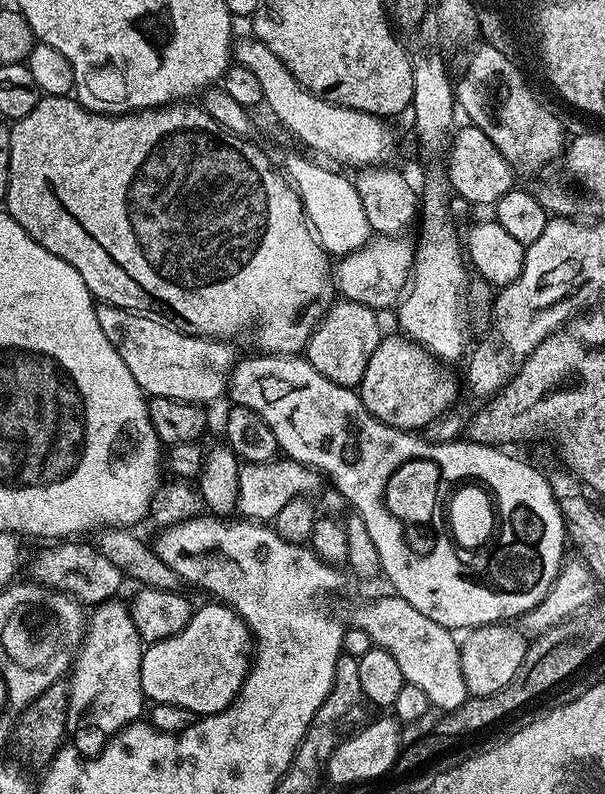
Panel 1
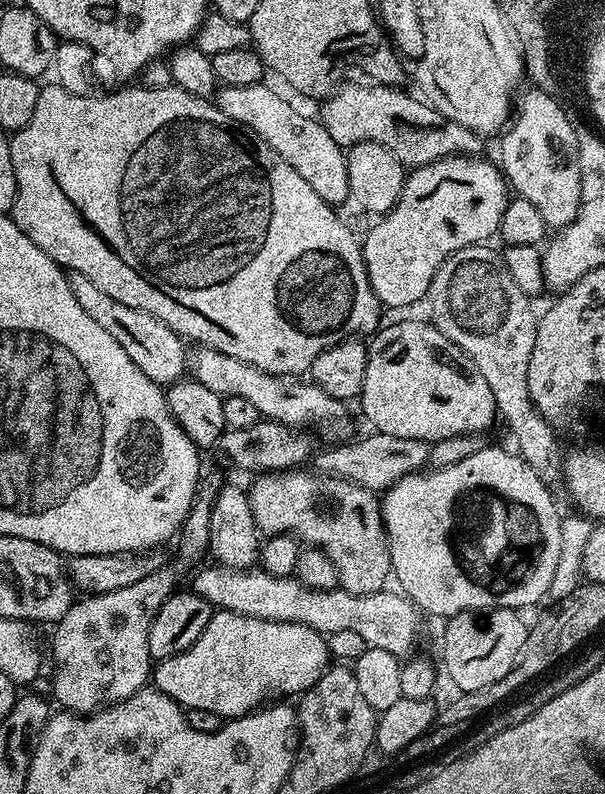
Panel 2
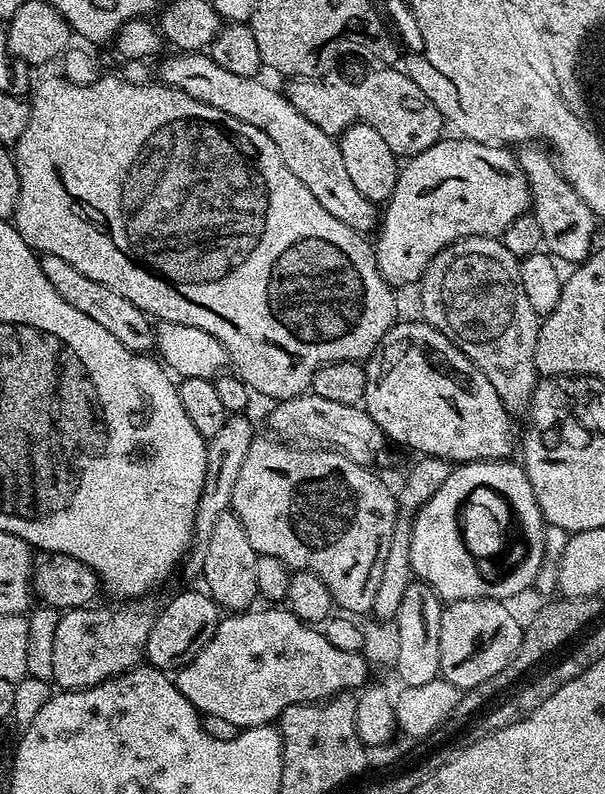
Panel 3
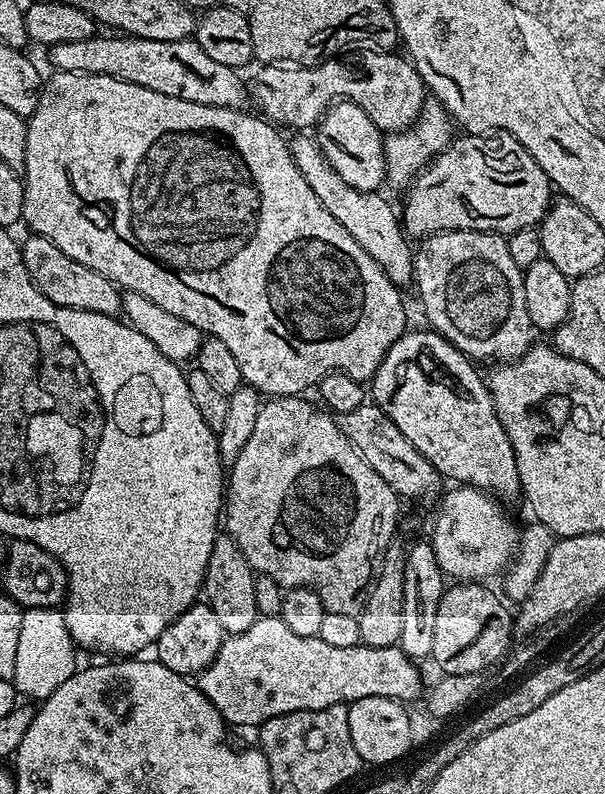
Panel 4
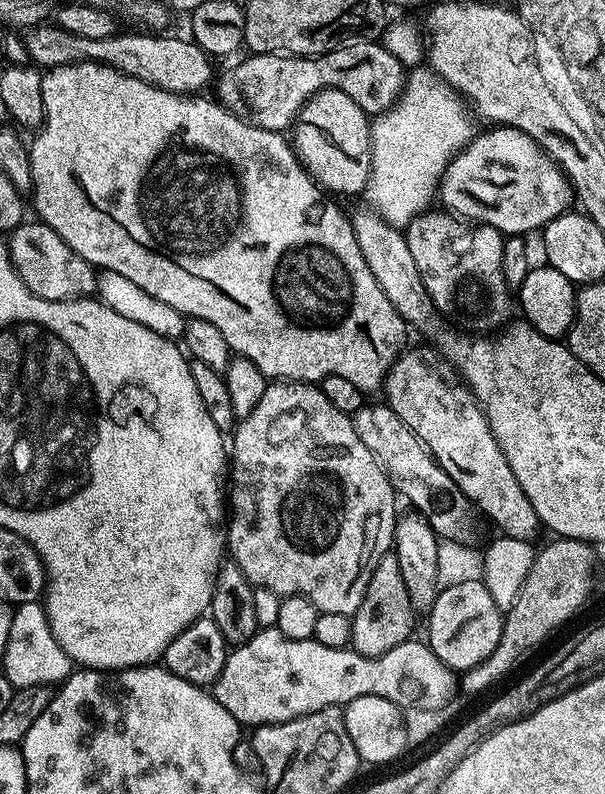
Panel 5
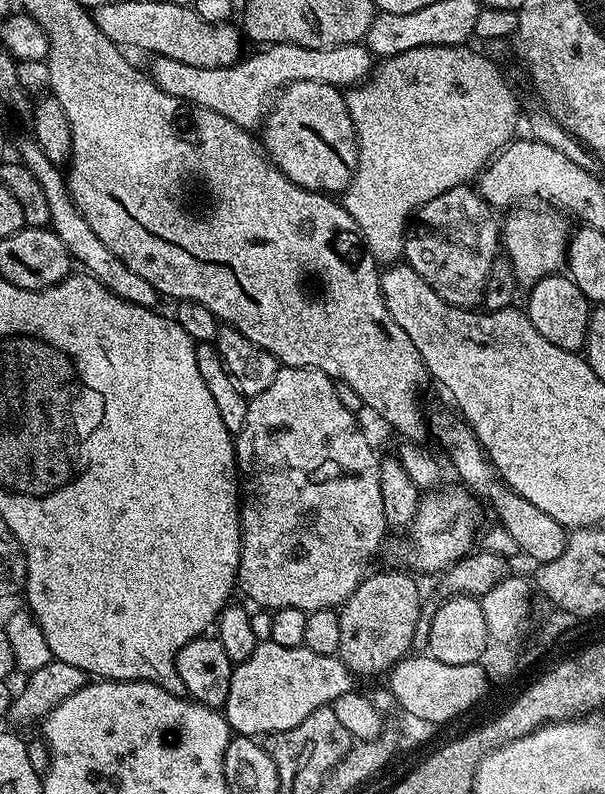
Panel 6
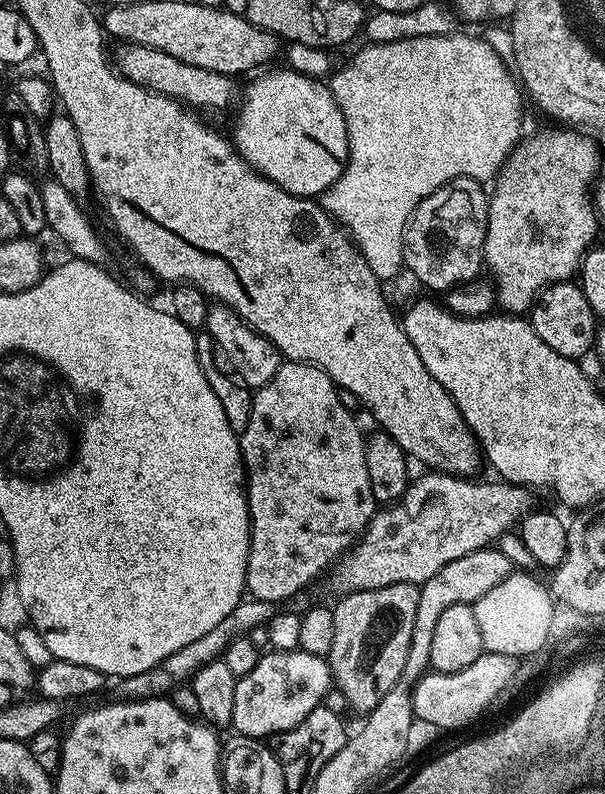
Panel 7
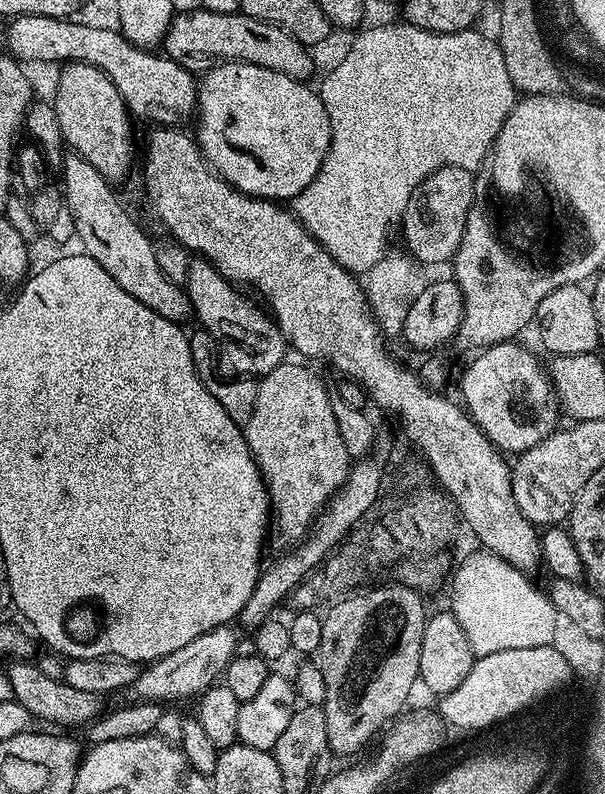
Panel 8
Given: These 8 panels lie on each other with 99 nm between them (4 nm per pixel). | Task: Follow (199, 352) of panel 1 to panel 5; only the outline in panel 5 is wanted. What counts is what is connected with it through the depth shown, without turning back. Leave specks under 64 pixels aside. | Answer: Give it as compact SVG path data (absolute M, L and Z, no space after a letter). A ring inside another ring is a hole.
M35 223L18 225L6 240L8 257L18 278L22 278L24 285L38 298L66 300L91 297L96 290L97 269L87 264L48 224Z

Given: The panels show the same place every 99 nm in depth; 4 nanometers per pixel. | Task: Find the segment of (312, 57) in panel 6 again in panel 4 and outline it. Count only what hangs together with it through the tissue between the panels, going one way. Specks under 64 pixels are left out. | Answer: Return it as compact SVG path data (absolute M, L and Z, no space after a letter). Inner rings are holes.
M392 50L375 51L365 58L364 72L336 60L340 58L325 58L311 66L265 64L259 69L256 81L250 84L251 103L261 108L263 119L277 126L285 124L296 128L292 130L308 130L319 125L321 116L334 102L351 100L370 114L370 122L374 122L381 133L403 132L416 121L425 106L424 79L403 55L395 56L397 53Z

